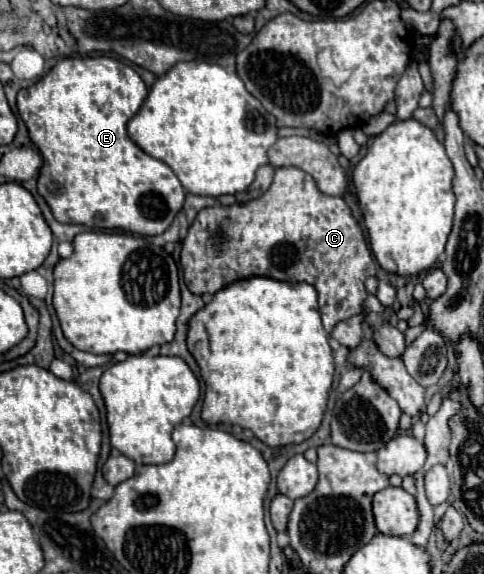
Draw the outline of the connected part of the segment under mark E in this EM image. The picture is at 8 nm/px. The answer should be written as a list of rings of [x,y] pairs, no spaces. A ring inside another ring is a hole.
[[[65,57],[43,79],[19,91],[17,111],[43,157],[37,179],[39,193],[59,223],[81,223],[91,229],[123,229],[151,237],[161,235],[181,211],[185,189],[173,169],[147,155],[127,133],[129,121],[139,113],[147,95],[149,91],[135,69],[113,57]],[[51,183],[59,187],[59,195],[49,191]]]

